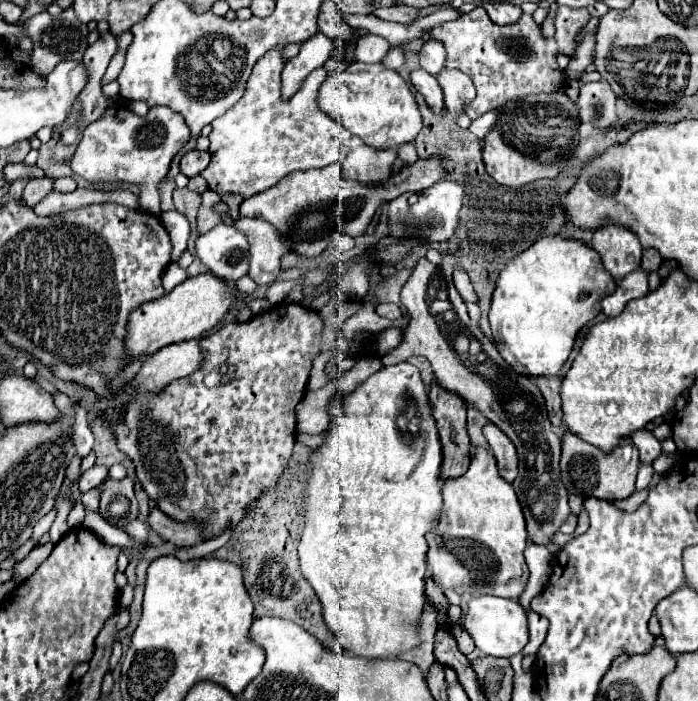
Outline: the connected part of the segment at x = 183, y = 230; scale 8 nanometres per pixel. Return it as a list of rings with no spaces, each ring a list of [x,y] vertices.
[[[164,211],[164,213],[160,213],[160,219],[162,219],[162,225],[166,227],[166,231],[170,235],[172,261],[176,263],[180,259],[180,255],[186,251],[186,241],[190,235],[188,219],[178,211]]]

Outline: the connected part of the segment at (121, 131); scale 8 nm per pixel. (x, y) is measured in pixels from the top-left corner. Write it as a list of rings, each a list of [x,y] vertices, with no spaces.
[[[112,105],[98,121],[90,123],[84,129],[82,141],[76,149],[76,155],[70,161],[70,167],[76,175],[88,181],[138,183],[142,209],[156,211],[160,205],[158,183],[166,177],[170,161],[188,143],[188,139],[190,129],[184,117],[180,117],[180,113],[168,107],[152,107],[148,115],[138,117],[124,105]]]

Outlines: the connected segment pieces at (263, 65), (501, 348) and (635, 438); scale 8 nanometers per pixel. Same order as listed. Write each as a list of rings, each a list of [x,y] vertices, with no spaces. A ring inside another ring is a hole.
[[[282,47],[268,51],[254,65],[242,99],[226,115],[212,121],[208,149],[212,161],[200,173],[208,181],[208,187],[216,193],[236,193],[248,199],[274,187],[294,171],[322,169],[332,163],[340,163],[346,177],[364,183],[376,183],[390,177],[396,159],[394,149],[378,151],[364,145],[356,135],[348,133],[338,121],[318,109],[318,89],[328,77],[324,67],[312,71],[306,79],[306,87],[290,101],[280,99],[280,71],[286,63],[280,49]]]
[[[564,237],[536,241],[506,263],[496,281],[488,321],[498,353],[520,375],[556,375],[578,331],[600,313],[602,297],[614,289],[614,279],[592,247]]]
[[[640,429],[638,433],[632,433],[632,443],[636,445],[636,449],[640,451],[640,461],[644,465],[652,465],[654,459],[662,453],[662,447],[660,447],[660,441],[646,429]]]

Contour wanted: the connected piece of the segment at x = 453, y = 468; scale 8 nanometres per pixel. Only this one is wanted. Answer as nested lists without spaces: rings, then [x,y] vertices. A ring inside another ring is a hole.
[[[438,383],[430,385],[432,415],[442,441],[442,477],[462,475],[470,461],[470,439],[466,433],[466,403],[458,393],[452,393]]]

